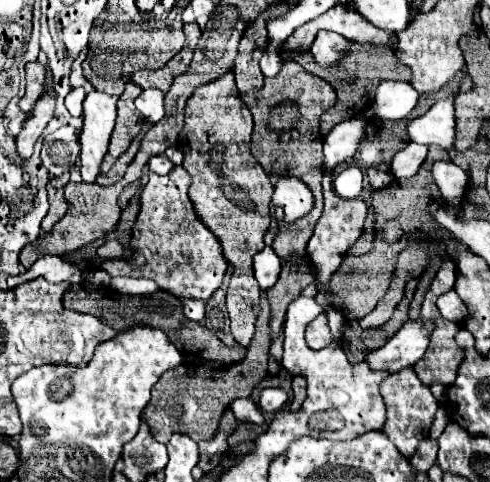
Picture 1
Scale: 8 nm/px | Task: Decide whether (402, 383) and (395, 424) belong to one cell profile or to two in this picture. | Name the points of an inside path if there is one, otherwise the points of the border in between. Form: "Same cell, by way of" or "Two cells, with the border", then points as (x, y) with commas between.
Same cell, by way of (403, 405)

